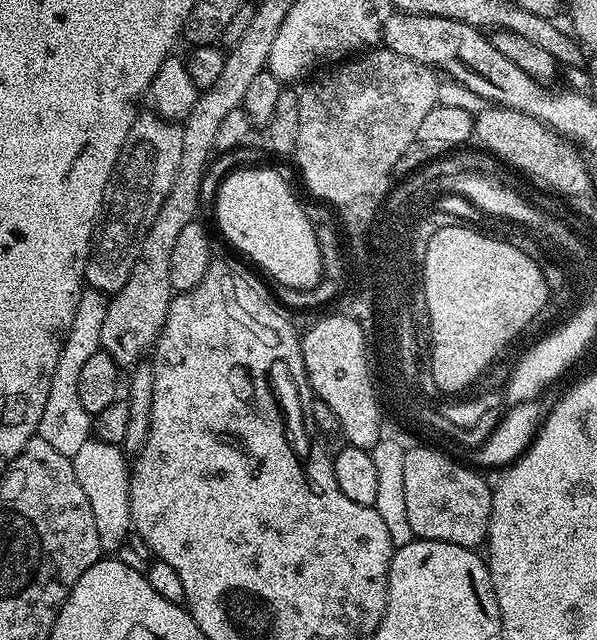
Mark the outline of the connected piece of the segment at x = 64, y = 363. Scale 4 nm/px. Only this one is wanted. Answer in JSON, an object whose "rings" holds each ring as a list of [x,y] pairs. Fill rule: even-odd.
{"rings":[[[86,289],[81,292],[79,305],[75,305],[75,318],[71,320],[71,333],[67,333],[63,349],[59,353],[59,365],[51,377],[51,389],[47,389],[47,405],[43,405],[43,417],[39,417],[37,433],[43,441],[49,442],[59,453],[73,456],[87,442],[95,423],[79,402],[79,373],[91,353],[101,350],[103,321],[107,317],[109,299],[104,291]]]}

